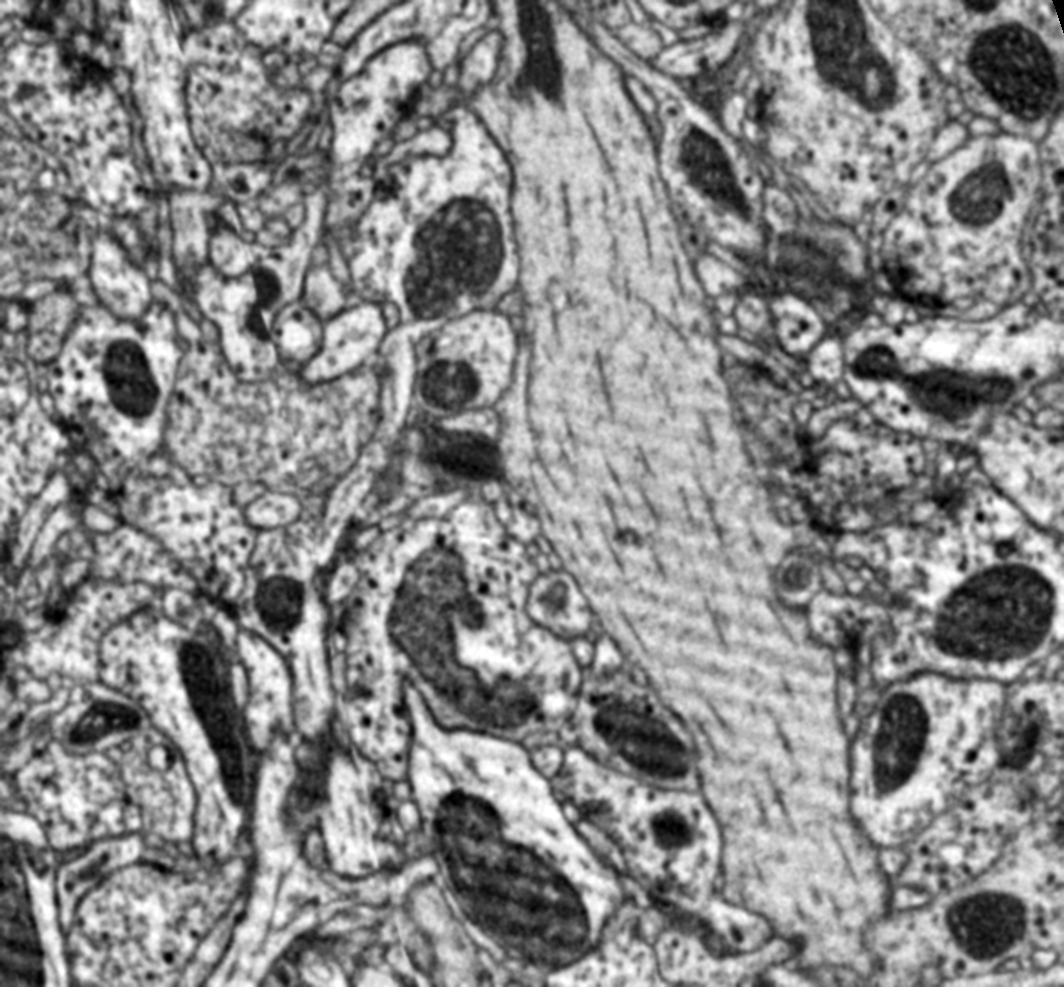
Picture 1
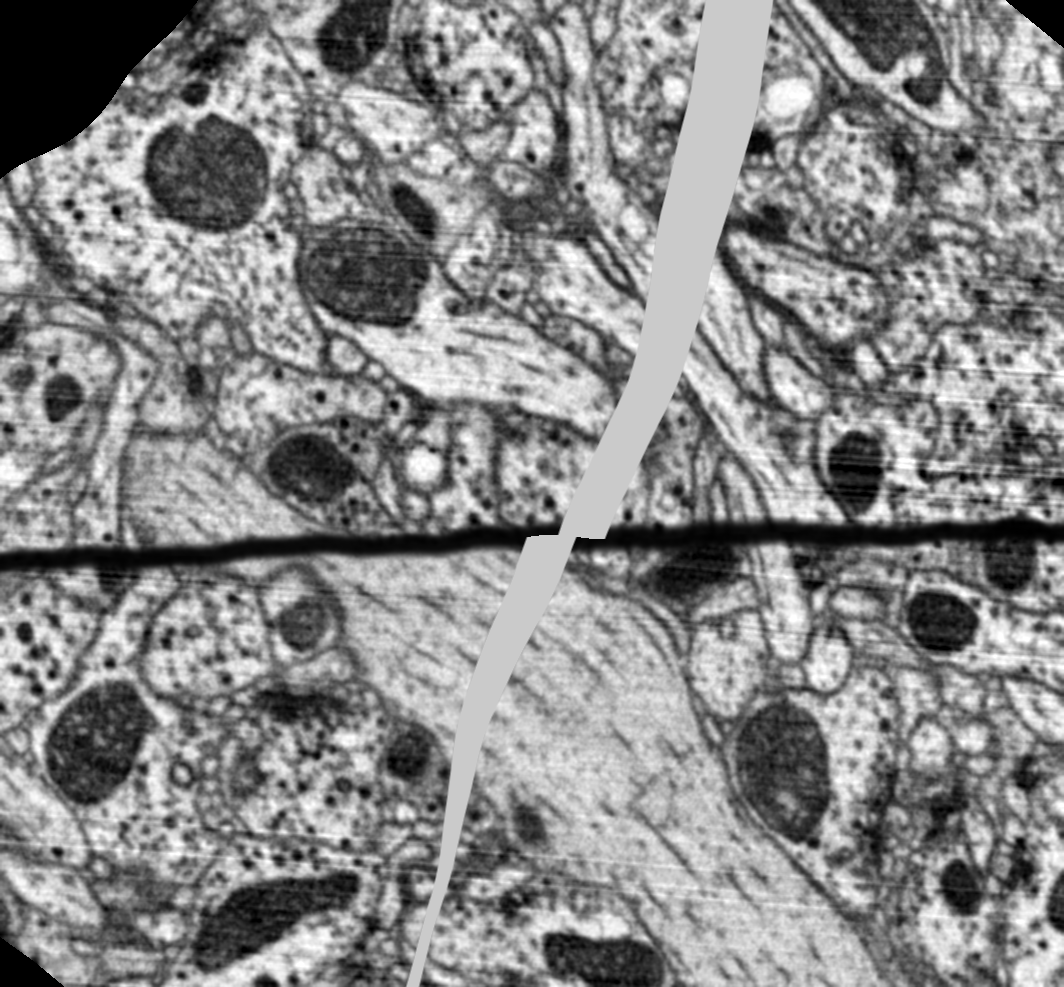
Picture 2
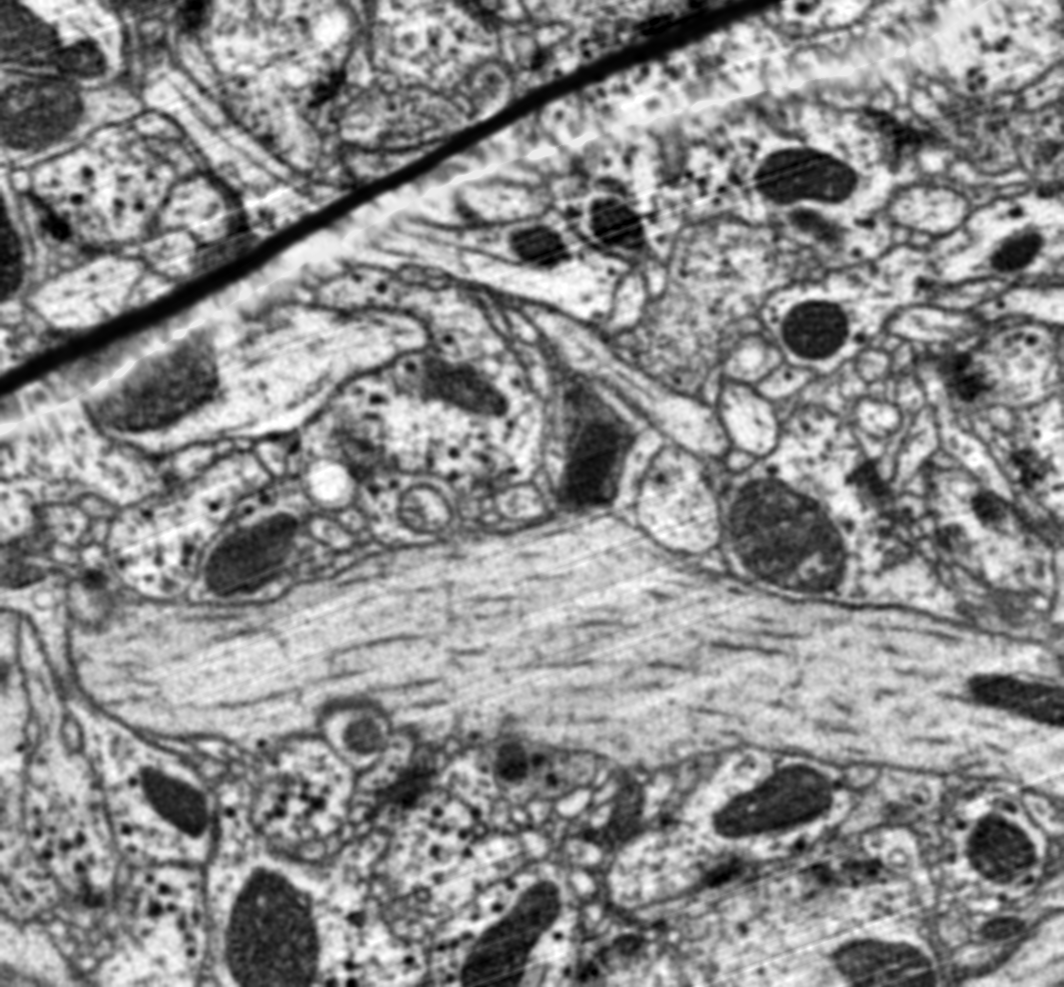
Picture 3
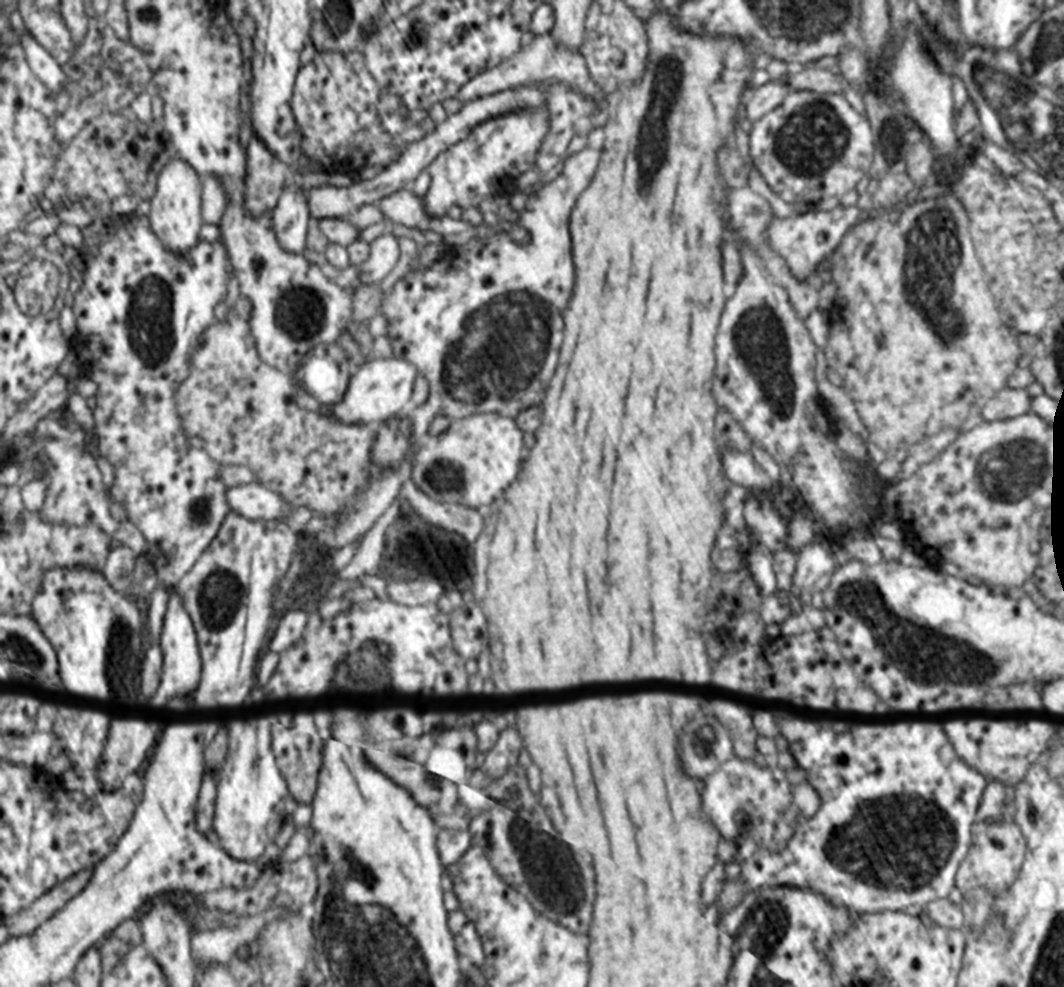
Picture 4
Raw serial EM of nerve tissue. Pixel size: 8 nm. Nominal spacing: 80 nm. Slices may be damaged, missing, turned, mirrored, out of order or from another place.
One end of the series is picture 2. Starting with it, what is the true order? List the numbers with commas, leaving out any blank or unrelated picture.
2, 3, 4, 1

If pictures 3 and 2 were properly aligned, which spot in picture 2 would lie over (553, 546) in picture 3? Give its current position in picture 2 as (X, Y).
(606, 610)

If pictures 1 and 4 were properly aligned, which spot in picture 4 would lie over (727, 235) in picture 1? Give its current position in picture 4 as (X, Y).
(758, 420)

